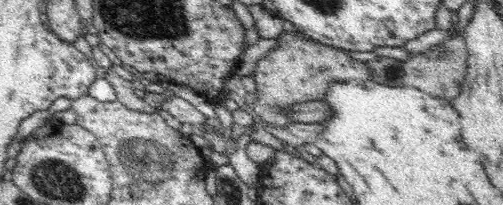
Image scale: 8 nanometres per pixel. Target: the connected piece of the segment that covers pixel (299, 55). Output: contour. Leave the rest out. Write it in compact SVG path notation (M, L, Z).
M284 32L280 36L282 46L266 54L254 70L254 78L258 84L260 102L252 104L254 112L264 120L264 124L286 127L292 122L290 112L292 106L298 106L306 101L323 99L334 85L346 81L366 81L371 79L370 67L364 61L356 60L334 47L322 44L316 40L306 42L298 40L294 32Z

